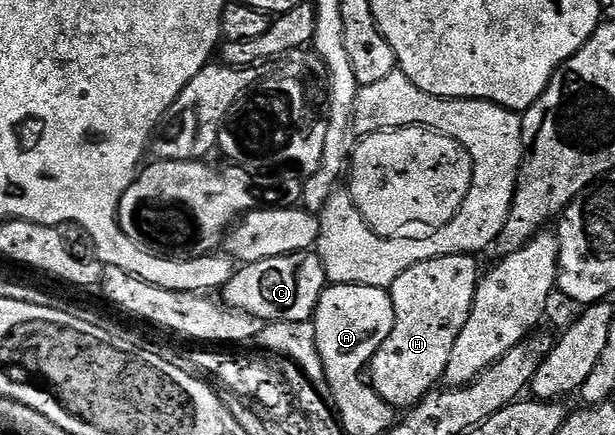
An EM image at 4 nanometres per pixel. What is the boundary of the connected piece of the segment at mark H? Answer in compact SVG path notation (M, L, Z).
M473 255L445 256L432 258L428 262L420 262L412 266L412 270L404 270L396 282L388 290L394 303L394 314L388 338L376 350L368 365L368 383L370 387L384 398L395 410L409 410L423 400L446 374L448 354L452 354L452 346L456 346L456 338L460 338L460 330L464 322L468 322L468 314L472 310L474 295L478 289L480 268Z

